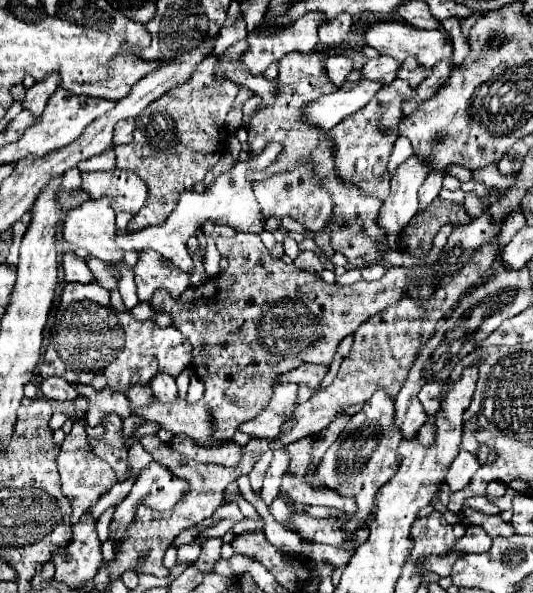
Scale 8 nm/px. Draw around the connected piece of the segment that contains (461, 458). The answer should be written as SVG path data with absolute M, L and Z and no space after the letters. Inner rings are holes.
M459 451L459 455L455 457L455 461L449 467L445 483L449 485L451 491L461 491L461 489L465 489L469 485L471 477L477 473L479 467L481 465L479 465L479 461L477 461L477 457L473 453Z

